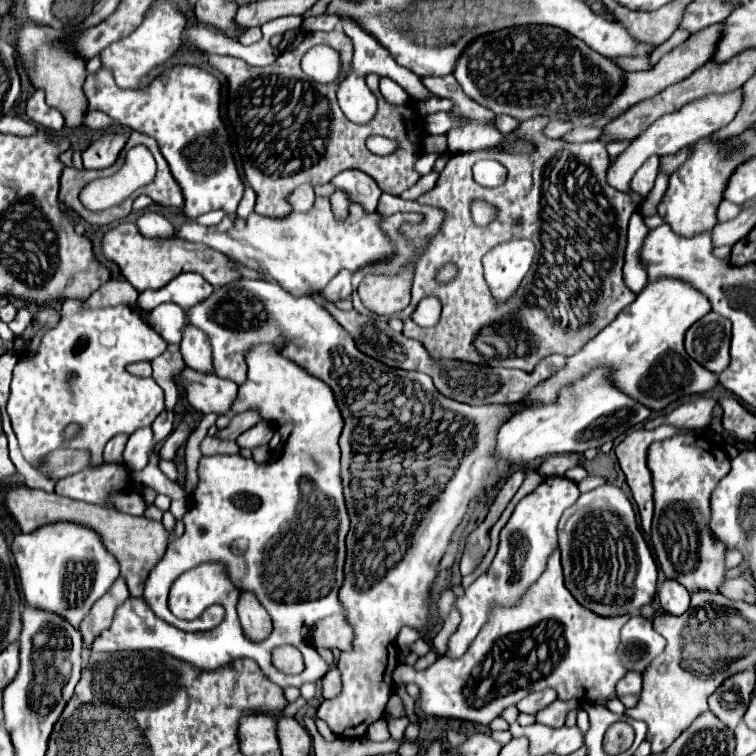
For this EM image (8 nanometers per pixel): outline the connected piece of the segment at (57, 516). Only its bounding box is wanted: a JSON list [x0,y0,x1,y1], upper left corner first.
[5,486,169,598]

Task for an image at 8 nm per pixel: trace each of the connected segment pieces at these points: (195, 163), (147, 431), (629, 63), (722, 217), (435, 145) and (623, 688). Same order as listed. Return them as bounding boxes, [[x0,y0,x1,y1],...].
[[83,66,245,220],[123,428,157,470],[615,58,653,72],[717,200,735,222],[423,136,447,152],[617,672,643,696]]

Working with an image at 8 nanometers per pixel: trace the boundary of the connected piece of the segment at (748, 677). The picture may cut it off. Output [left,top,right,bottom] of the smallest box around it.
[709,670,755,730]

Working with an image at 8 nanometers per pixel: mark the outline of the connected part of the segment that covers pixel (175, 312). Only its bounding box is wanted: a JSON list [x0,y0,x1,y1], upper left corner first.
[147,304,189,344]

